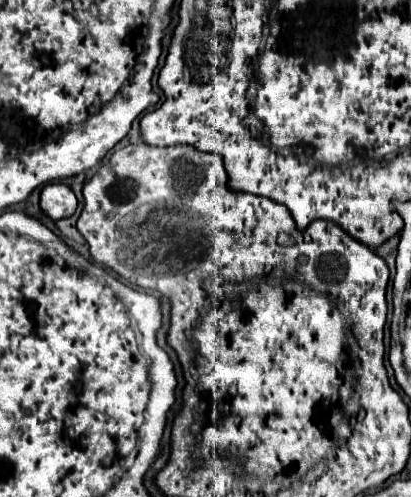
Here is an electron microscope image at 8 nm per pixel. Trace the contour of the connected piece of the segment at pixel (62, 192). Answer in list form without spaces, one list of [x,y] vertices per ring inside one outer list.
[[[49,183],[41,191],[41,209],[55,221],[63,217],[71,217],[77,209],[77,197],[67,185]]]

